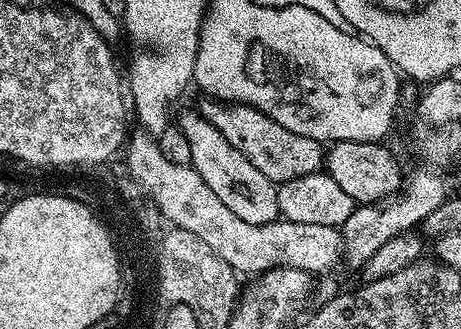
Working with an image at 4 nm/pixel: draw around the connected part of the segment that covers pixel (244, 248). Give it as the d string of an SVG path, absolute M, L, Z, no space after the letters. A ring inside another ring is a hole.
M146 131L138 132L135 134L132 132L125 145L127 169L132 173L128 174L136 181L143 180L143 188L155 200L164 218L174 228L193 231L193 235L197 235L197 239L209 243L211 250L217 255L221 255L221 259L225 259L225 263L229 263L229 267L233 267L236 274L262 275L271 269L300 269L306 273L318 275L318 273L329 272L338 261L341 261L343 235L336 226L321 223L297 223L282 219L276 219L264 225L245 223L245 219L239 219L233 211L229 211L229 207L225 207L225 203L221 203L221 199L217 199L217 195L213 195L209 183L205 183L205 179L195 168L191 165L178 166L175 163L169 163L159 150L158 140L153 139L151 134Z

